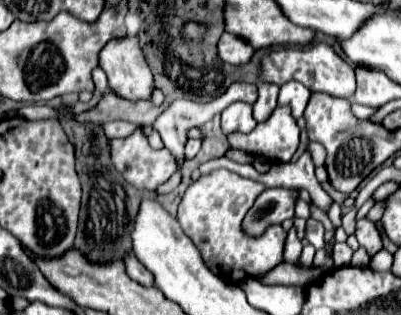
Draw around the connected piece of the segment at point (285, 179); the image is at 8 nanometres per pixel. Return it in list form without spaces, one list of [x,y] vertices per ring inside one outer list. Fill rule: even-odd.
[[[303,153],[295,163],[277,163],[265,175],[258,173],[251,164],[239,164],[228,159],[228,170],[242,177],[263,183],[265,187],[283,187],[283,189],[307,189],[311,195],[311,203],[329,211],[333,199],[323,191],[321,183],[313,173],[313,161],[309,153]]]

